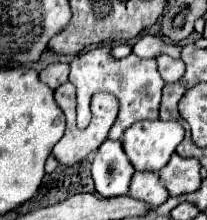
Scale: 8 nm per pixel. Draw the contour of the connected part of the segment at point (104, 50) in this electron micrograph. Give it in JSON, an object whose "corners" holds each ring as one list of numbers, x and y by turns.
{"corners":[[100,45,74,57,74,61,70,63,70,83,76,87,76,120,81,129,86,128,91,121,90,102,98,92,112,93,120,101,120,113,110,129,110,139,120,139,124,129,140,119,158,119,160,91,164,87,164,81,158,73,156,59,140,59,134,53,124,59,116,59,112,57,110,45]]}

